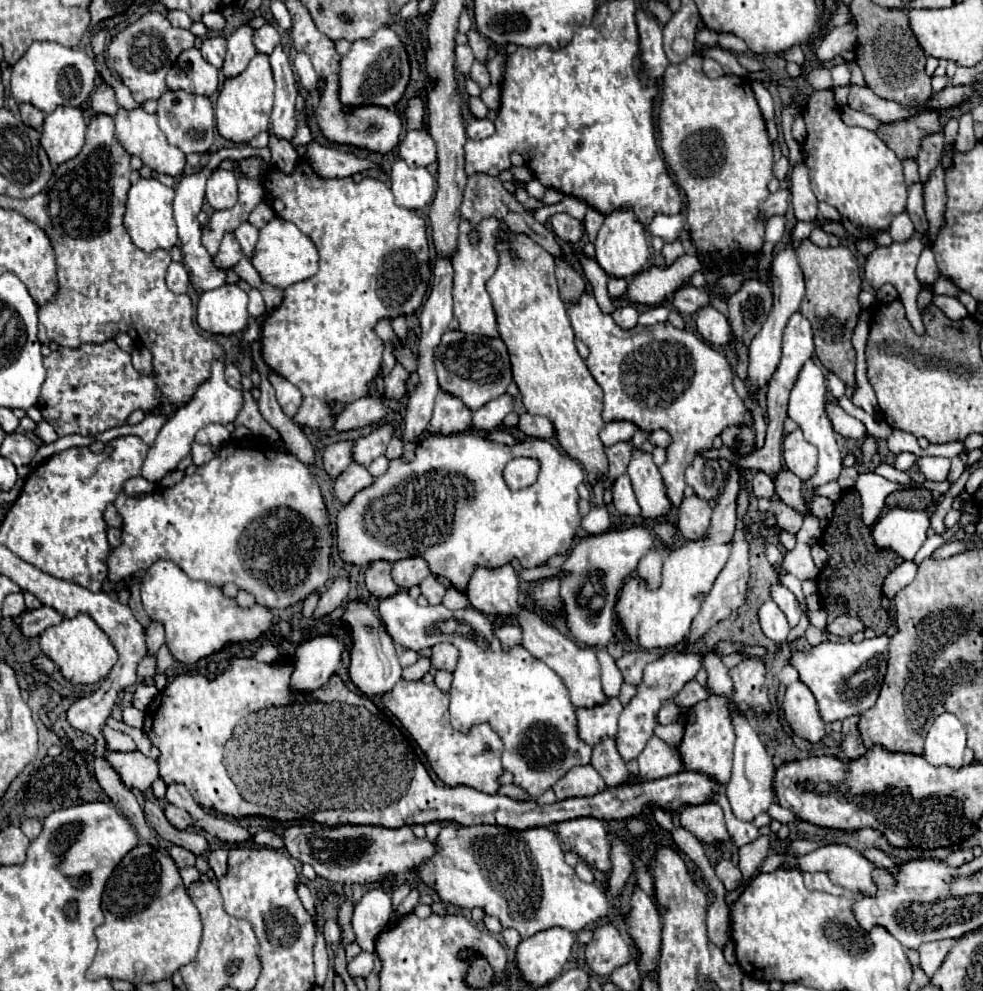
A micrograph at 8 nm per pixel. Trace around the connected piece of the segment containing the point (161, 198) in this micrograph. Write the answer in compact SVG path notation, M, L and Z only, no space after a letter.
M140 179L136 185L132 185L126 201L124 227L138 249L152 253L156 249L170 251L174 245L178 245L178 231L172 215L172 199L174 199L174 189L162 185L156 179Z

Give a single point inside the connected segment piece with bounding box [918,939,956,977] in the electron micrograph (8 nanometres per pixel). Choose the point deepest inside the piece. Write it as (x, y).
(932, 955)

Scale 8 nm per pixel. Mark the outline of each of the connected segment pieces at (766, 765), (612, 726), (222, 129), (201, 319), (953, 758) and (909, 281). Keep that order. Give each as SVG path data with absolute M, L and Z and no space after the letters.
M732 711L732 723L736 733L736 747L734 747L734 767L732 767L732 779L726 785L726 797L732 805L732 811L742 821L752 821L756 815L768 811L768 807L776 801L774 789L772 789L772 777L774 777L774 763L772 755L766 753L762 741L758 739L758 733L750 727L748 719L740 711Z
M616 697L606 699L598 707L574 709L578 719L578 737L586 745L596 745L602 737L616 737L620 711L622 711L622 705Z
M258 53L248 67L236 75L224 79L222 91L216 101L216 127L218 133L234 143L248 143L252 137L268 129L270 123L270 111L274 103L274 79L272 69L268 63L268 55Z
M222 285L202 293L196 309L196 323L212 335L234 335L246 329L248 295L238 285Z
M944 713L936 717L934 725L930 727L924 743L924 759L938 767L962 767L964 765L964 749L966 749L966 729L964 725L952 715Z
M914 233L908 241L902 241L902 243L892 243L890 247L878 247L874 253L870 253L866 257L866 267L864 267L864 275L866 275L866 281L874 287L874 289L880 289L884 283L892 283L898 291L898 295L902 297L902 305L906 309L906 317L910 321L910 325L914 327L914 333L916 335L924 335L924 323L922 323L922 315L916 307L916 297L920 293L920 281L916 279L914 275L914 269L916 269L916 263L918 263L918 257L924 249L924 235L922 233Z

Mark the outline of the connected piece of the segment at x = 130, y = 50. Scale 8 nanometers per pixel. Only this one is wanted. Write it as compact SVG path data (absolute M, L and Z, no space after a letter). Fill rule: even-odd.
M146 13L142 19L128 25L112 39L108 45L108 61L118 71L122 83L132 91L134 99L142 105L148 99L160 99L162 91L166 91L166 71L184 49L194 47L194 41L196 37L190 31L174 29L164 15Z

